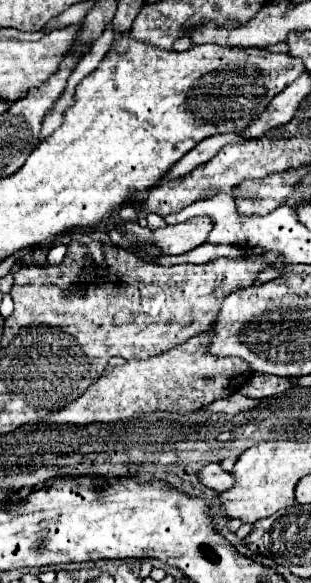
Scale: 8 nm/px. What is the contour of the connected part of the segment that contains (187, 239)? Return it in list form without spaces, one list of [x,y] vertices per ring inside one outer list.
[[[192,218],[174,226],[164,226],[152,232],[152,244],[162,250],[162,254],[184,254],[206,242],[212,230],[210,218]]]

